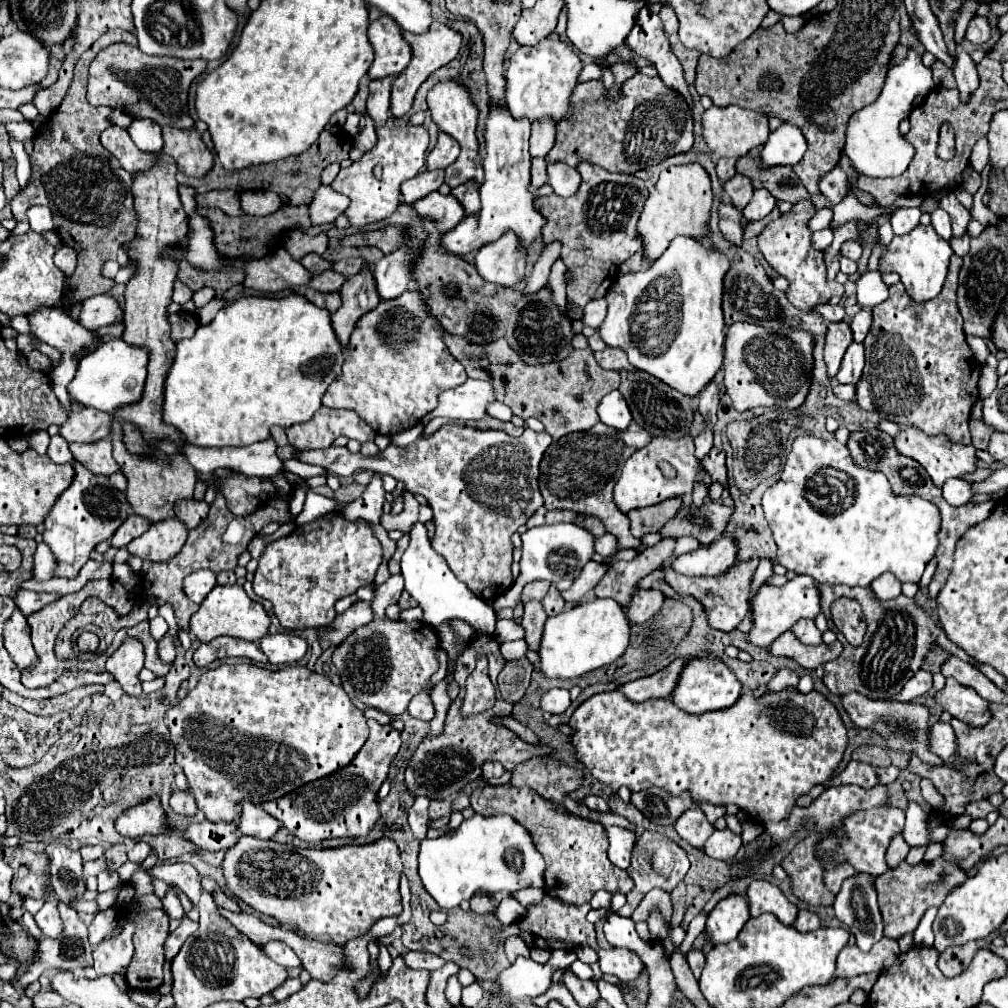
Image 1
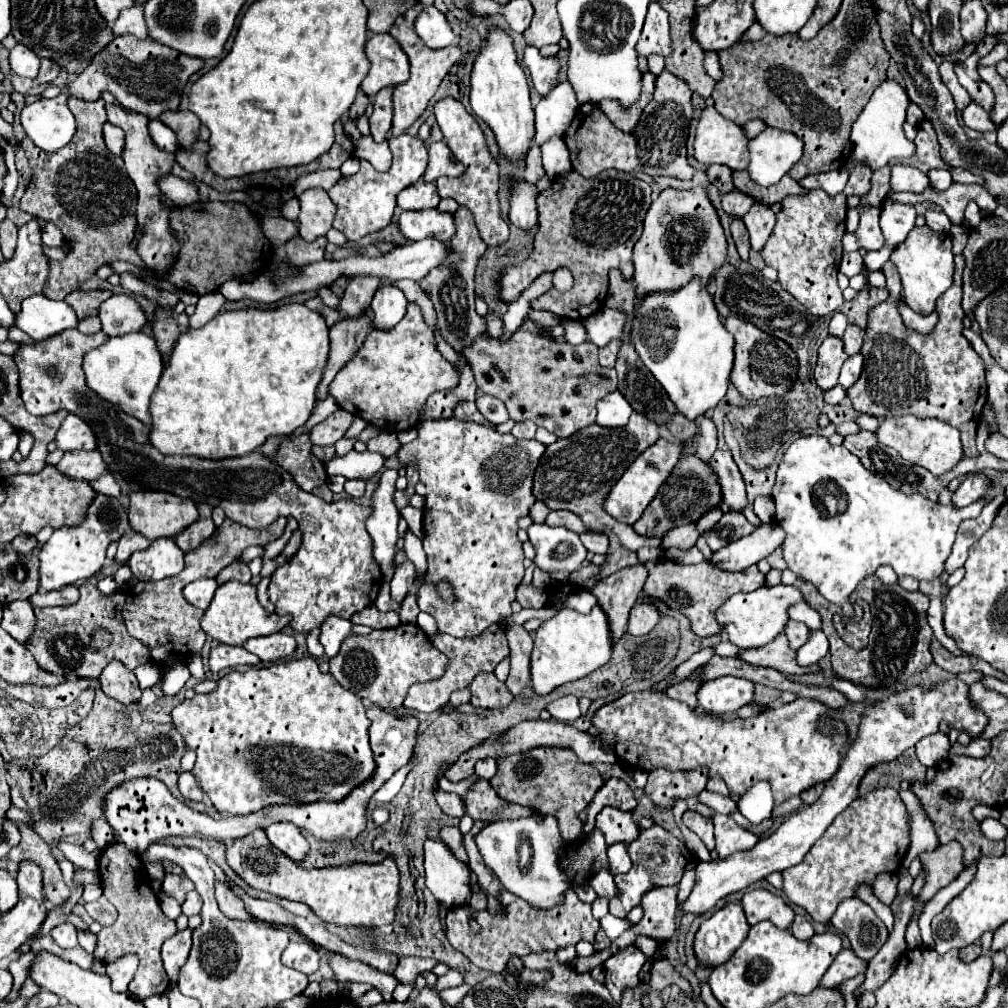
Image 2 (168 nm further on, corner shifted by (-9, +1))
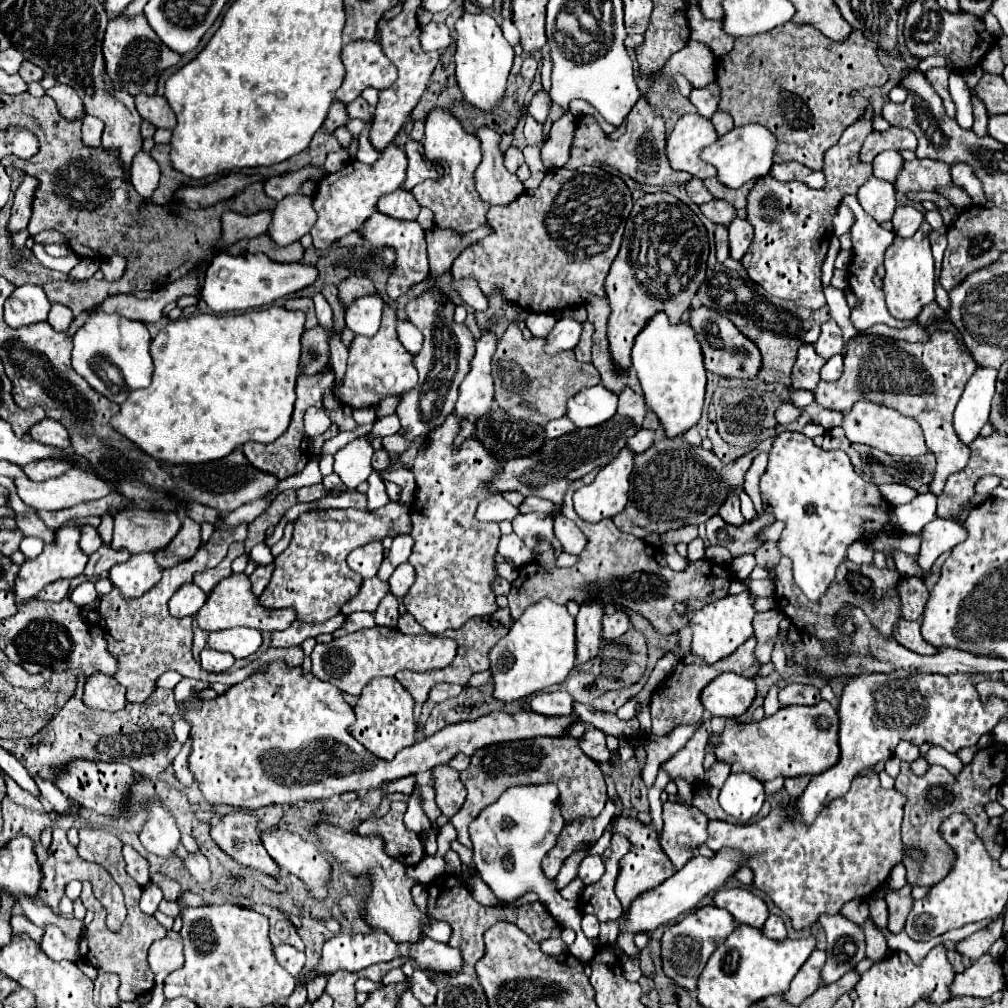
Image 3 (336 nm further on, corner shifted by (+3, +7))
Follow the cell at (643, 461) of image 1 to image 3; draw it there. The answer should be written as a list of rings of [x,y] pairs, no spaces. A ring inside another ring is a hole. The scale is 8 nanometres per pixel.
[[[624,448],[616,460],[598,472],[592,484],[574,492],[574,508],[580,518],[600,522],[602,518],[614,518],[626,508],[628,478],[634,468],[634,458],[636,452]]]

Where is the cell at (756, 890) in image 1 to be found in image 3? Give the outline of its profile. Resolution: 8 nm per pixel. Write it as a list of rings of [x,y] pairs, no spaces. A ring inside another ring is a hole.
[[[744,888],[720,890],[714,898],[714,904],[718,908],[726,908],[738,924],[750,924],[750,926],[762,928],[768,918],[766,902]]]

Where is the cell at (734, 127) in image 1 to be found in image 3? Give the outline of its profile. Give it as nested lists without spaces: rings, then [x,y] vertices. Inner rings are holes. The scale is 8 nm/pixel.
[[[684,114],[666,142],[666,154],[674,170],[686,170],[694,178],[716,176],[716,168],[700,158],[702,150],[718,140],[712,122],[700,114]]]

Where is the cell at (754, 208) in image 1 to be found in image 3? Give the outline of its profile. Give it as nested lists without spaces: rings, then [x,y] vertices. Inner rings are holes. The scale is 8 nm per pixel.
[[[734,218],[728,230],[730,230],[730,256],[734,260],[742,260],[754,238],[754,226],[748,222],[748,218]]]

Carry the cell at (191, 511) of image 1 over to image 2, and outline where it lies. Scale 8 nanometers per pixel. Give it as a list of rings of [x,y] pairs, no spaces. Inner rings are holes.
[[[200,518],[198,522],[190,524],[180,536],[176,536],[176,544],[184,554],[188,554],[188,552],[192,552],[192,548],[200,546],[200,542],[208,540],[214,534],[214,530],[216,528],[214,528],[214,522],[210,518],[206,518],[206,520]]]

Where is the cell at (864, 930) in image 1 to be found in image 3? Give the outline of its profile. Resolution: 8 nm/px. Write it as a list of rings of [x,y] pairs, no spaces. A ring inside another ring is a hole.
[[[820,914],[818,922],[828,938],[828,962],[822,970],[822,984],[830,984],[866,958],[864,928],[842,914]]]

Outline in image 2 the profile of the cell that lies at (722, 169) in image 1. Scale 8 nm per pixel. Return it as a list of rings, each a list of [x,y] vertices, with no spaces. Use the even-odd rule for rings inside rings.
[[[710,166],[708,170],[706,170],[706,176],[708,176],[708,182],[710,184],[714,184],[714,186],[718,186],[718,190],[720,190],[720,194],[728,194],[728,192],[732,192],[734,190],[734,186],[732,186],[732,170],[730,168],[726,168],[726,166]]]

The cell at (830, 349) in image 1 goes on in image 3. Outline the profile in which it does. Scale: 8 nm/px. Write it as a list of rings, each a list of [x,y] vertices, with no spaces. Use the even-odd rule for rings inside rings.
[[[802,344],[792,370],[792,388],[816,390],[816,386],[820,384],[820,368],[824,364],[826,360],[816,352],[814,344]]]

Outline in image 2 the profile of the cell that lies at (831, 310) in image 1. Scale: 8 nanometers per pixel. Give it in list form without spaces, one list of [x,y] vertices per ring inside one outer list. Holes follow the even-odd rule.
[[[836,312],[836,314],[832,316],[832,320],[830,320],[830,330],[828,330],[828,334],[830,334],[830,336],[836,336],[836,338],[842,338],[846,326],[848,326],[848,318],[846,318],[842,312]]]

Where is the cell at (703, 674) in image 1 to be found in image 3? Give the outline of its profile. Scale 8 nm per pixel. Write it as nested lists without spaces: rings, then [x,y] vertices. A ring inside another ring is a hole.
[[[720,674],[720,678],[712,680],[700,692],[700,702],[704,710],[714,716],[736,718],[746,712],[754,696],[756,684],[752,678],[744,678],[738,674]]]

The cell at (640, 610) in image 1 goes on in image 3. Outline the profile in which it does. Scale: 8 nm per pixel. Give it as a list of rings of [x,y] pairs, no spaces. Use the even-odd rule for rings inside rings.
[[[616,610],[606,614],[602,624],[604,624],[604,632],[602,632],[604,638],[620,638],[630,628],[630,618],[626,612]]]

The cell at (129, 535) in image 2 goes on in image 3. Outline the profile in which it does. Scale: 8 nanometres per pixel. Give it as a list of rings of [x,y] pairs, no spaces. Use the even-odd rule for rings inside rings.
[[[102,544],[94,554],[90,554],[90,560],[86,564],[84,576],[86,578],[92,578],[92,576],[106,574],[114,564],[126,562],[128,558],[130,558],[130,552],[128,550],[124,550],[124,548],[114,550],[110,544]]]

